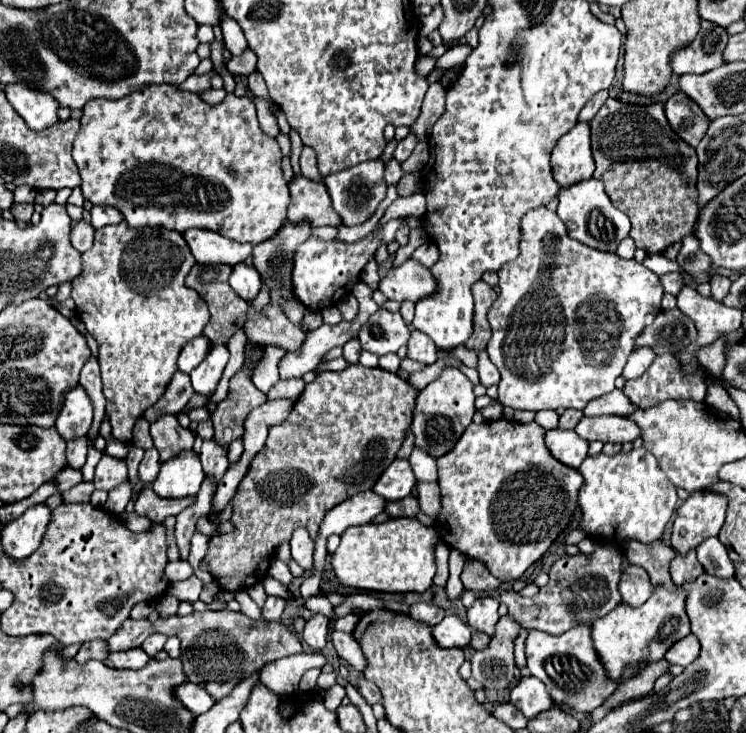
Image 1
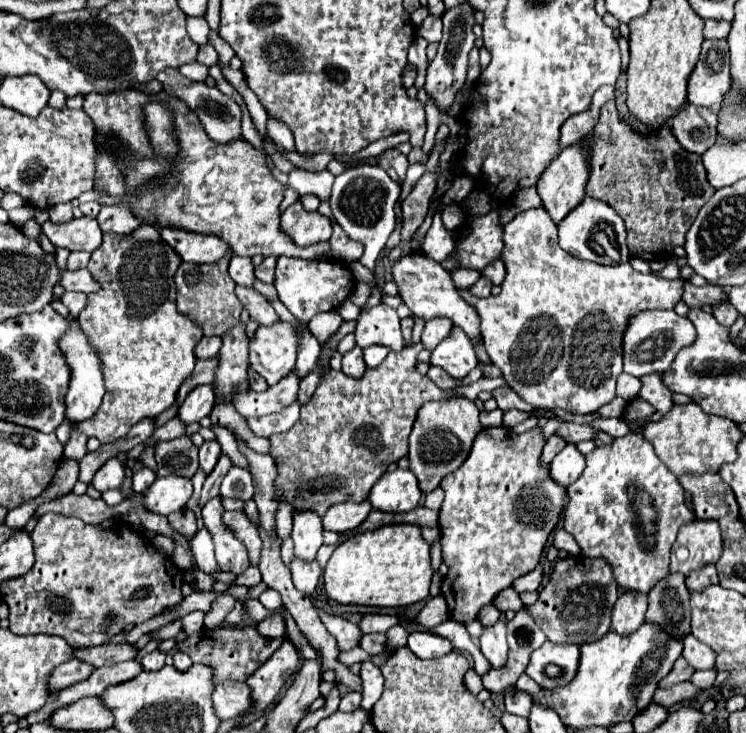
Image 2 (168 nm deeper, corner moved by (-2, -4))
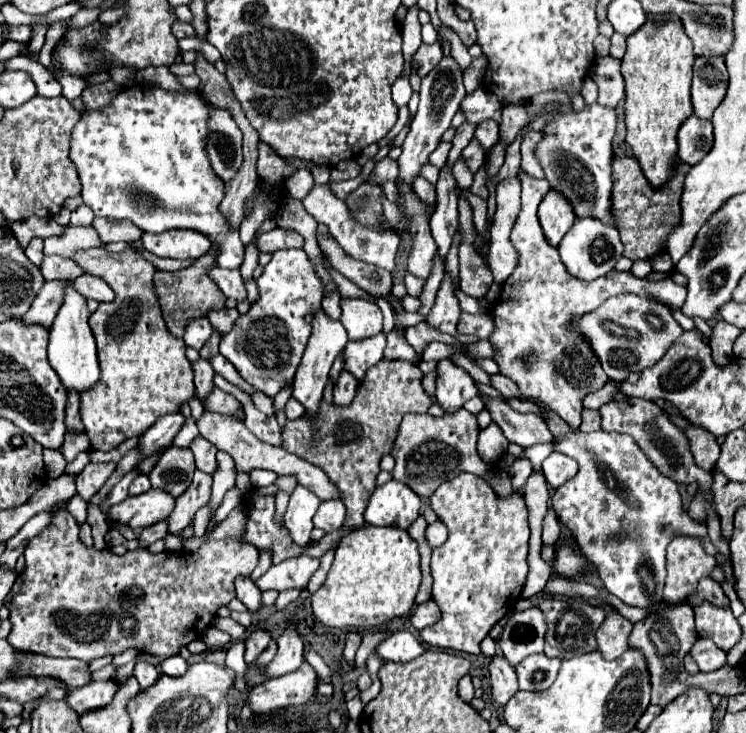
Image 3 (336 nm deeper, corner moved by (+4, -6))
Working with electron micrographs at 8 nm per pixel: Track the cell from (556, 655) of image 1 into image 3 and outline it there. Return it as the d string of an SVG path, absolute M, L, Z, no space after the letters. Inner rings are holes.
M545 653L529 655L515 667L517 679L519 679L519 689L525 691L543 691L553 685L557 679L561 659L551 659Z

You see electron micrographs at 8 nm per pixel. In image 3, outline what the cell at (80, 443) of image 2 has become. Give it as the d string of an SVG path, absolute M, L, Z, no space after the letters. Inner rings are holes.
M69 395L69 403L65 409L65 425L75 431L83 431L83 423L79 417L79 395Z

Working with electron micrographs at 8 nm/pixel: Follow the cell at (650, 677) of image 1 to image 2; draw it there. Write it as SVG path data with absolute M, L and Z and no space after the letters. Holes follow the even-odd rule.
M679 657L679 659L675 661L671 673L669 673L661 683L659 683L659 687L671 687L671 685L675 685L675 683L689 681L693 673L695 673L695 669L693 669L693 667L691 667L683 657Z

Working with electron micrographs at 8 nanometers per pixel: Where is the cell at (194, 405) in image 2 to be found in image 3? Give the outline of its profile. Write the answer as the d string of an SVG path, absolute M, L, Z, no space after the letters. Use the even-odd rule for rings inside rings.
M175 411L175 413L169 413L169 415L163 415L159 417L159 421L155 425L151 425L141 441L139 441L139 447L143 447L143 455L149 457L153 455L159 447L169 447L169 443L173 441L173 437L179 433L179 429L183 427L185 423L185 415L181 411Z

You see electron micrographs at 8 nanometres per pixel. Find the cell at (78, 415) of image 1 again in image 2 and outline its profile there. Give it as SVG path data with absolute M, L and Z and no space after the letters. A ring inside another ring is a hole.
M69 319L69 329L65 331L65 335L57 341L61 353L65 355L65 361L69 363L69 371L71 371L71 381L69 381L69 393L65 397L65 405L67 405L67 419L71 421L85 421L89 417L95 415L97 407L101 405L103 393L105 393L105 385L103 385L103 363L97 355L97 349L89 343L89 337L85 335L85 331L81 329L81 325L75 319Z

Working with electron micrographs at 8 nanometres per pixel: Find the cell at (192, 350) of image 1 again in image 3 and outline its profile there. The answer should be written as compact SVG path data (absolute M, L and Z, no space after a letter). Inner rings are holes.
M195 319L193 323L187 323L187 331L183 335L185 343L197 351L203 349L203 345L209 341L213 333L213 327L211 323L207 323L207 319Z

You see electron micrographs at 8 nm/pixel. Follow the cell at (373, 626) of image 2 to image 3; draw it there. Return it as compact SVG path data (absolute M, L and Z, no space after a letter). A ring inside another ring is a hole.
M351 631L351 633L347 633L345 647L343 647L343 655L351 661L352 669L355 668L354 659L357 649L359 649L359 645L361 645L361 635L359 635L359 633L353 633L353 631Z

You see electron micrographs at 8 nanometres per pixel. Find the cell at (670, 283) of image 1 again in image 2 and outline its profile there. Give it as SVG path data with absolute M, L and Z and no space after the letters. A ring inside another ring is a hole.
M685 281L685 293L683 293L683 301L689 305L689 307L713 307L721 301L727 301L727 295L721 287L713 287L713 285L703 285L703 287L695 287L691 285L689 281Z

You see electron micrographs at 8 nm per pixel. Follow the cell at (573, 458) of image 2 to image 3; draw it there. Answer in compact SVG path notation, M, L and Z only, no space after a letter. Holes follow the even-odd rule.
M551 453L543 461L543 473L547 477L547 483L557 489L577 473L577 461L563 453Z

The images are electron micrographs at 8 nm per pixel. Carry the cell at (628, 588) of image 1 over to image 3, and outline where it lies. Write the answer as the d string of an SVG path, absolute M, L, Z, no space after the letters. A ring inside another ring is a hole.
M611 611L605 617L605 621L601 623L601 627L595 633L599 651L603 653L605 659L611 661L611 659L619 657L623 651L627 651L631 627L633 627L633 623L617 611Z

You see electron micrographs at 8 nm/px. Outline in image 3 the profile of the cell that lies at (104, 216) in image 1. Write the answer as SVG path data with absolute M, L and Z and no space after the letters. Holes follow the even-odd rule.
M95 217L93 227L97 229L99 237L103 243L111 243L111 241L139 241L143 231L139 227L135 227L135 223L127 221L127 219L99 219Z

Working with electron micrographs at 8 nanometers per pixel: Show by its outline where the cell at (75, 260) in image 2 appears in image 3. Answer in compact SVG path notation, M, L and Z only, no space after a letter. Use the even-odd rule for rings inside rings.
M53 279L47 281L41 289L41 293L35 297L35 303L31 305L29 313L23 315L25 323L41 323L49 327L59 311L59 305L63 305L63 295L65 295L65 285L67 279Z

